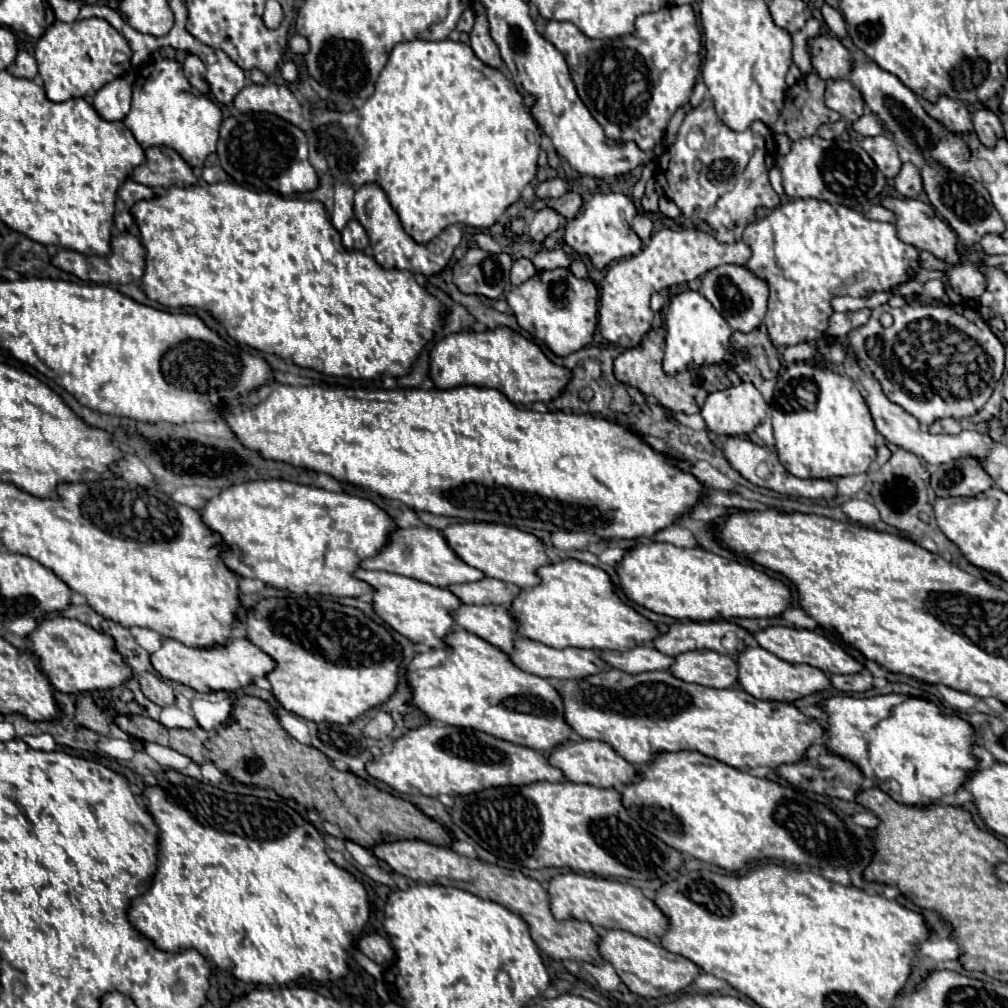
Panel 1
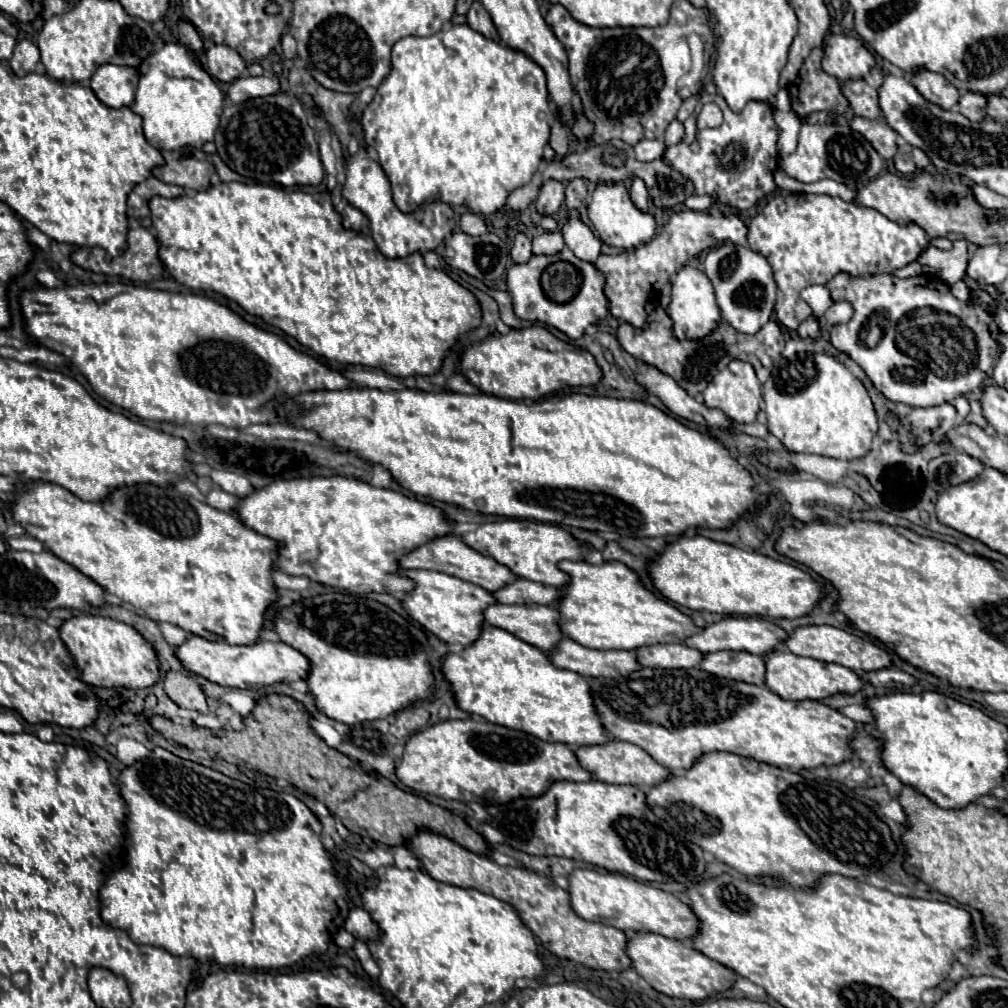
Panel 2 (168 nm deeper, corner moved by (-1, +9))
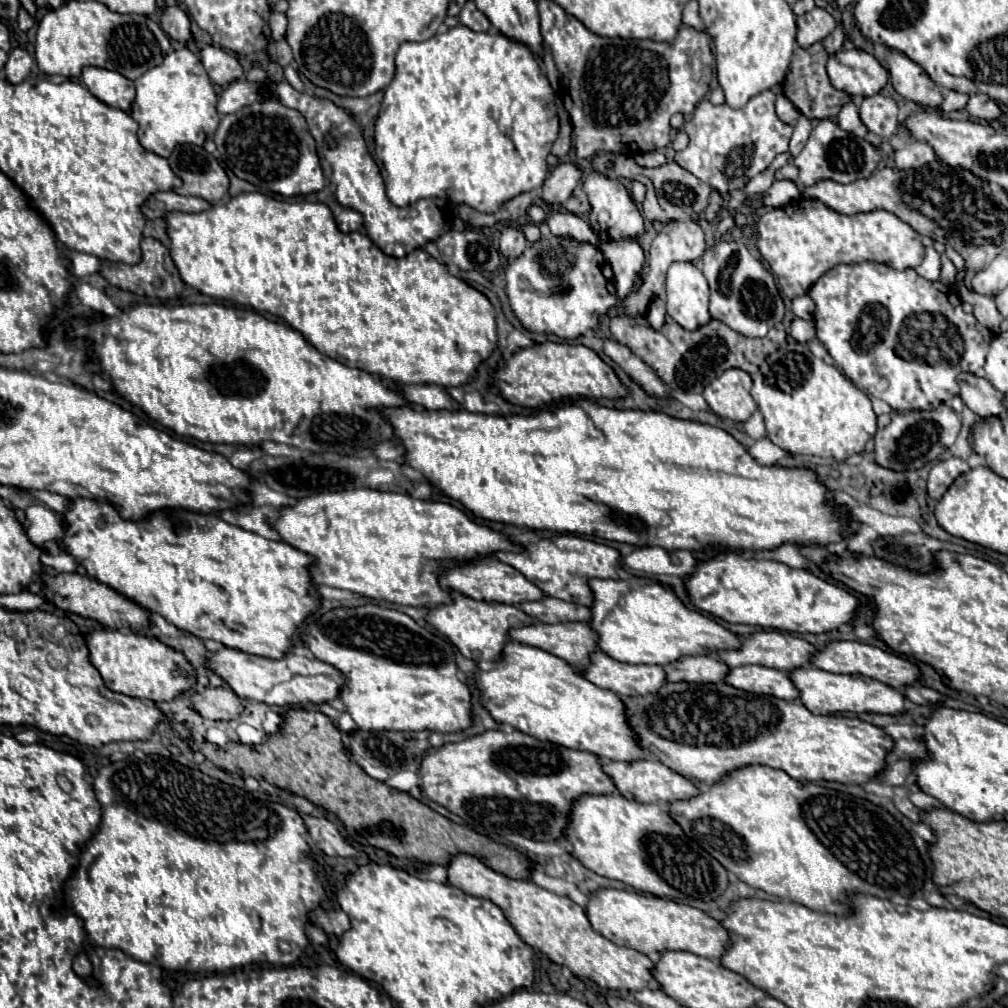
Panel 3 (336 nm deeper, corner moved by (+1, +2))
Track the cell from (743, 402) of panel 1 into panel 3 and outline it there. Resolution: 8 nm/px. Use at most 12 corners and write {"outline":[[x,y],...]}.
{"outline":[[730,368],[704,388],[716,416],[744,422],[756,412],[752,378]]}

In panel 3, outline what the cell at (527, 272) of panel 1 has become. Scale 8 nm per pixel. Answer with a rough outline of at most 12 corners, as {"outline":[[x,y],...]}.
{"outline":[[502,228],[500,252],[518,258],[526,238],[518,228]]}

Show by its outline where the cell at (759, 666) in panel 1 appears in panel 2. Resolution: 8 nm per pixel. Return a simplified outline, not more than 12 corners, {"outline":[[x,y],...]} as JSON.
{"outline":[[766,653],[766,687],[790,701],[856,693],[852,669]]}

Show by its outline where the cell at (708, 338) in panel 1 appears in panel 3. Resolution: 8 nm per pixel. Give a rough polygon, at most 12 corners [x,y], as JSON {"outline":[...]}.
{"outline":[[692,262],[666,276],[668,314],[694,330],[708,314],[708,284]]}

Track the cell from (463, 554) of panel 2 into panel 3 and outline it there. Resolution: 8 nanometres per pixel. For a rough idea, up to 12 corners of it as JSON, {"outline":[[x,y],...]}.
{"outline":[[482,558],[440,584],[478,602],[518,606],[546,594],[516,568]]}

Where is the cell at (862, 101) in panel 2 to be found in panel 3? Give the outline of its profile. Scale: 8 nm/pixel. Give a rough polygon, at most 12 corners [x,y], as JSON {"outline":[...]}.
{"outline":[[882,94],[860,102],[866,128],[888,140],[898,128],[898,106]]}

